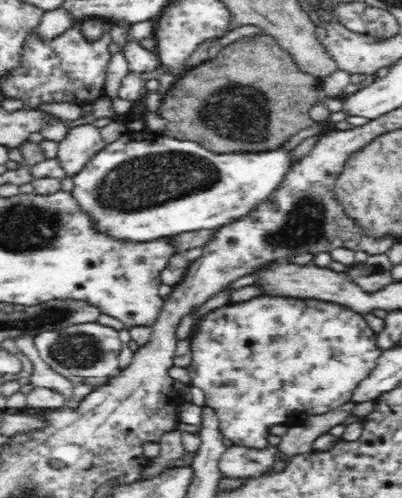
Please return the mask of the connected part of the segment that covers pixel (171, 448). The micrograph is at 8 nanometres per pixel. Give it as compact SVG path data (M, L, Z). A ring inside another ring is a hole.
M179 430L164 434L159 445L159 455L151 459L151 463L148 465L148 468L144 470L144 474L142 474L138 481L156 478L156 474L161 474L168 463L170 463L170 460L180 460L180 458L184 458L189 452L182 442Z

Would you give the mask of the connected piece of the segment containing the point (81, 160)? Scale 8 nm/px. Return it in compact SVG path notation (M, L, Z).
M80 124L72 128L62 142L58 142L56 159L66 171L66 176L74 178L106 145L107 139L97 125Z

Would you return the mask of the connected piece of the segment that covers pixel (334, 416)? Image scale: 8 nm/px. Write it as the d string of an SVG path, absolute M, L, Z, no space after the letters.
M356 400L348 401L333 411L309 416L303 423L289 426L288 432L281 437L282 441L277 450L286 451L288 458L300 453L313 452L313 446L318 438L330 434L336 426L344 424L350 416L354 416L360 403Z

